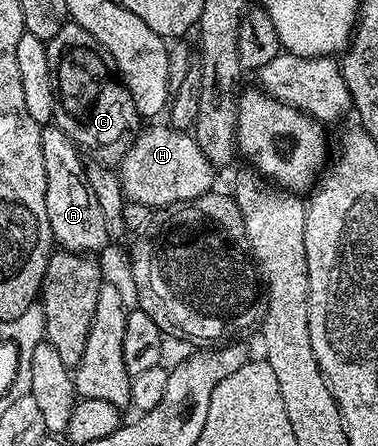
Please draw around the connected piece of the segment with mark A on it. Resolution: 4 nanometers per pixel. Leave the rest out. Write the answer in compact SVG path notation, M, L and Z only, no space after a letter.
M55 125L41 128L43 169L47 172L47 221L51 225L54 244L58 248L78 253L97 253L111 243L107 224L95 195L88 184L79 148L63 129Z

